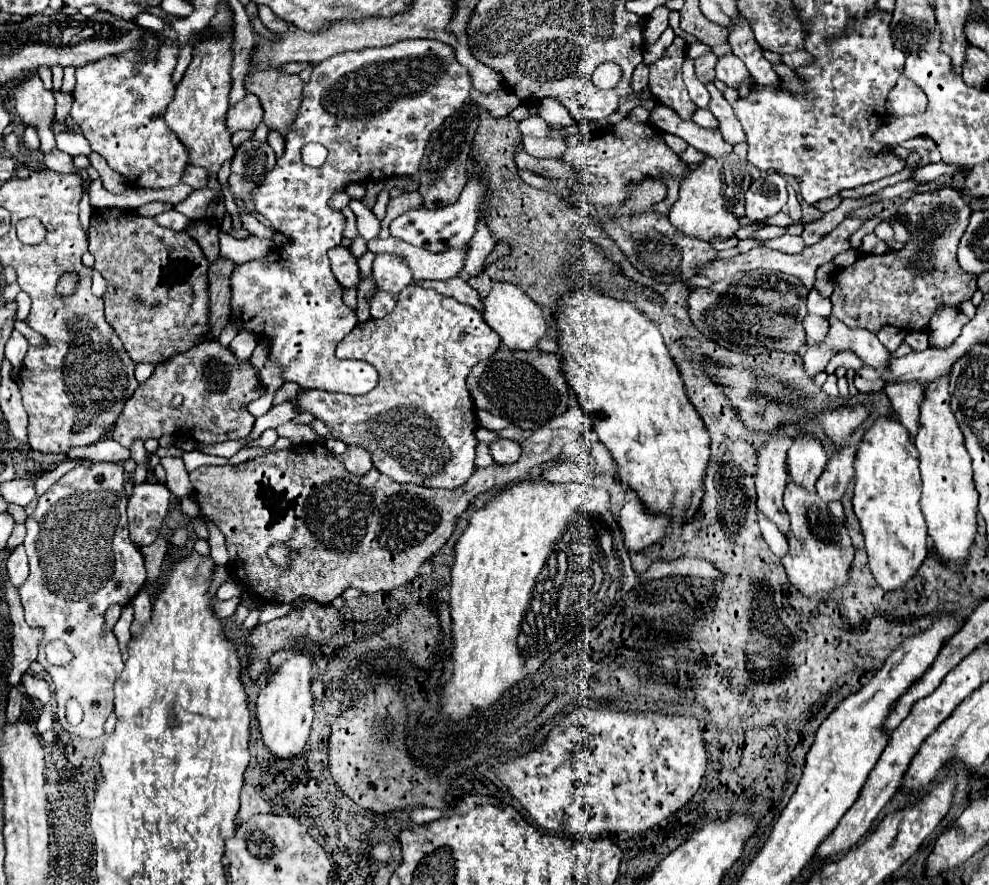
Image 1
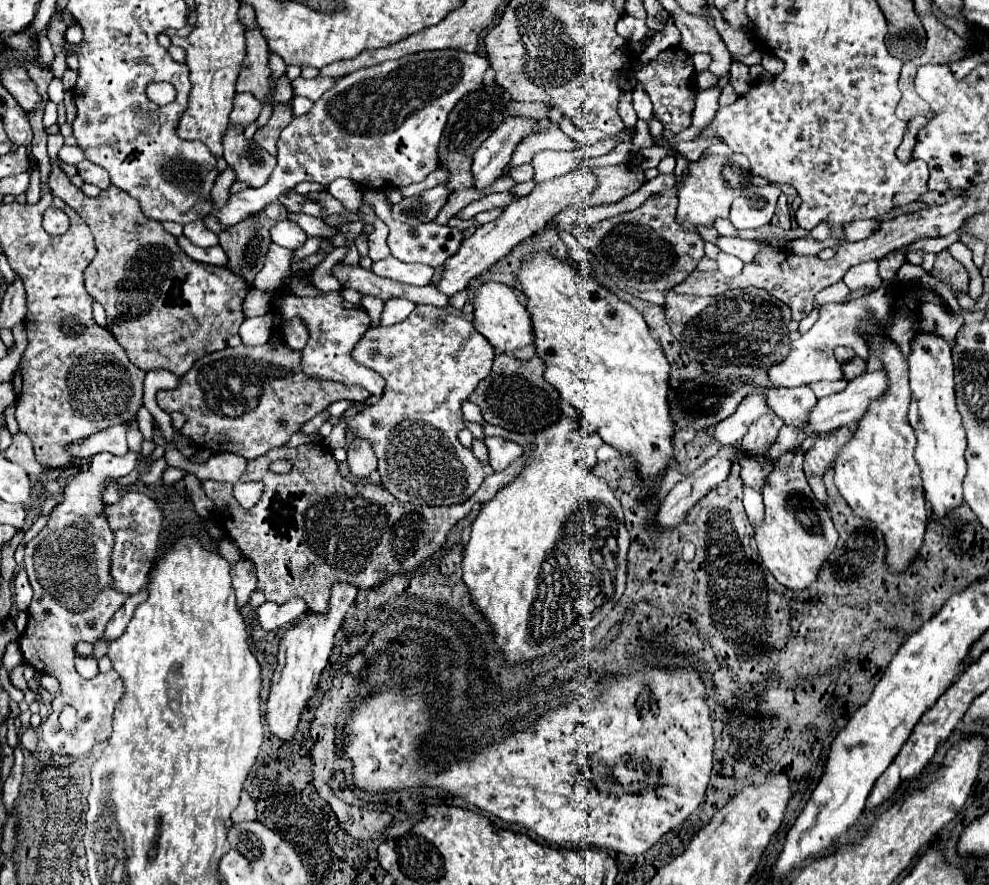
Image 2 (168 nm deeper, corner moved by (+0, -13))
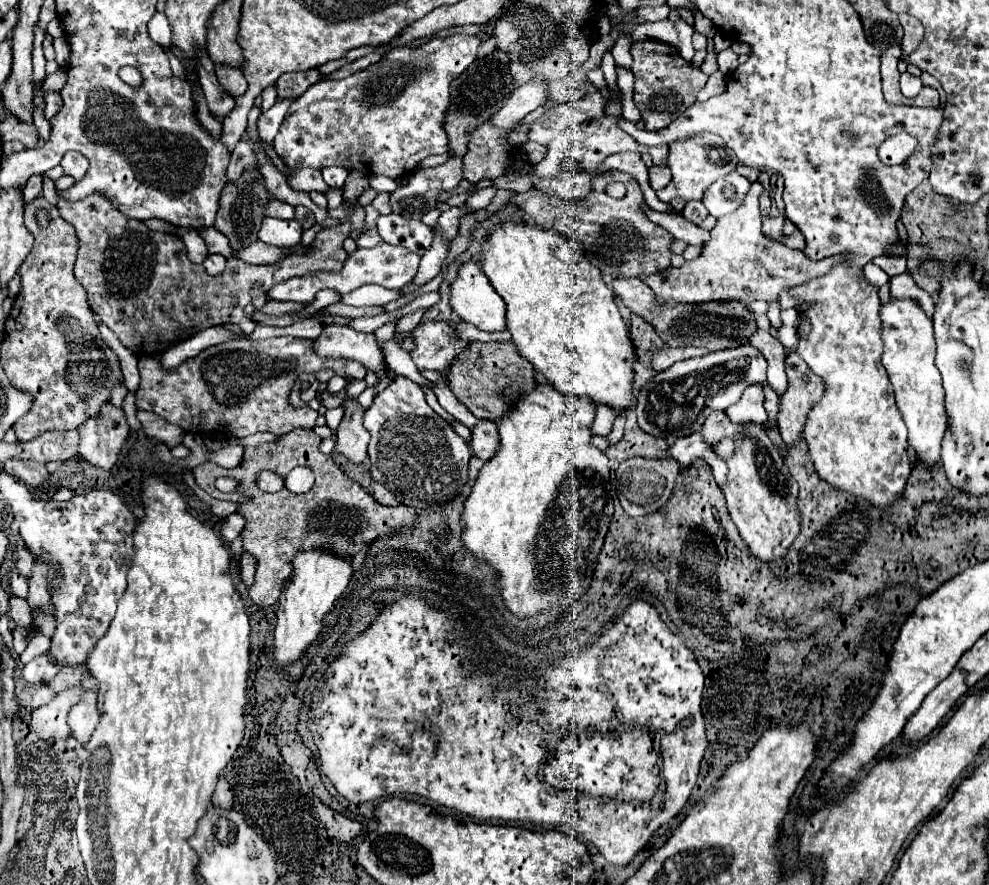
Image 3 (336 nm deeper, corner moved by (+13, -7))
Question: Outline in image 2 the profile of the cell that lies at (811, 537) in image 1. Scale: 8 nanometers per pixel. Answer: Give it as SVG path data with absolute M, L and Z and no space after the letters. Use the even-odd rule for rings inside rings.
M799 451L791 469L783 471L775 467L765 483L765 523L755 531L755 541L763 565L775 575L775 579L791 591L809 589L821 567L829 561L837 545L837 531L829 517L829 511L815 499L805 473L803 473L803 453Z

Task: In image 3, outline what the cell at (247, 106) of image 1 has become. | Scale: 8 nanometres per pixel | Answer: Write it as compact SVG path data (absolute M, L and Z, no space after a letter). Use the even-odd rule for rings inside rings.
M218 63L218 65L214 65L214 67L216 67L216 77L218 77L218 81L224 85L224 89L226 89L230 95L238 97L238 95L242 95L242 93L248 89L248 83L246 83L246 79L244 79L244 75L242 75L240 69L228 67L228 65L222 65L222 63Z

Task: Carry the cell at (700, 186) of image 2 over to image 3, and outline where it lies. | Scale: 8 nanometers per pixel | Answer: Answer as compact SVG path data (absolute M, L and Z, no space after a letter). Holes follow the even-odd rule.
M692 135L692 139L684 139L684 143L672 143L670 145L670 155L668 155L668 167L672 171L672 181L660 189L656 195L660 201L670 201L674 197L680 197L684 201L692 199L702 199L704 189L714 183L718 177L728 175L730 171L736 169L736 155L724 147L724 141L718 135Z

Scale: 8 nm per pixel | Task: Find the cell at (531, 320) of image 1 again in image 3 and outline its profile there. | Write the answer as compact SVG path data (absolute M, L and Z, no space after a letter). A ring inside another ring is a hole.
M474 261L464 263L458 269L458 275L450 287L450 307L464 319L466 323L476 325L482 331L504 331L506 329L506 305L500 295L490 285L488 277Z

